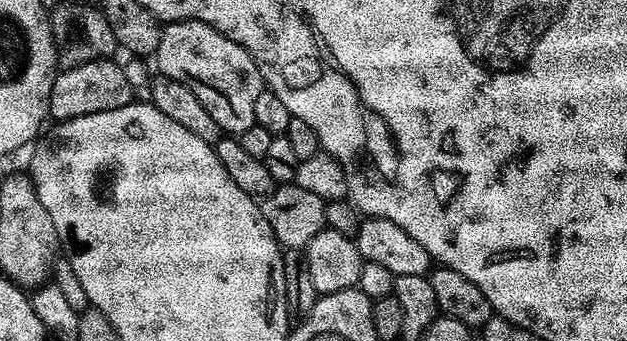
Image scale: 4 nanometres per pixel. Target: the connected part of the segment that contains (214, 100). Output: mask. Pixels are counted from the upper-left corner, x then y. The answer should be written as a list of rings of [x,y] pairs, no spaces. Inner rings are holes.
[[[196,20],[168,22],[162,27],[160,44],[152,58],[158,61],[157,73],[161,77],[176,80],[196,92],[196,100],[208,108],[212,120],[227,135],[242,136],[245,130],[255,129],[256,96],[260,96],[264,83],[254,58],[236,40],[228,40],[216,28]]]

